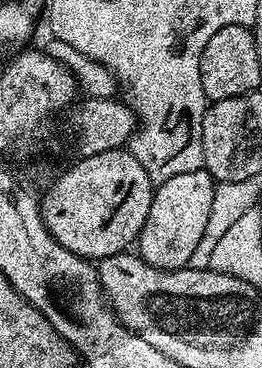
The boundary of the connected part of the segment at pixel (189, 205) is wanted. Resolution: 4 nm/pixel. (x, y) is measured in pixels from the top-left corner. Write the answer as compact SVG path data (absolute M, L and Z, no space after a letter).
M201 168L194 172L178 172L170 180L159 183L152 191L150 212L142 224L138 239L139 257L159 270L182 270L188 266L206 223L210 221L210 208L214 208L215 180Z

